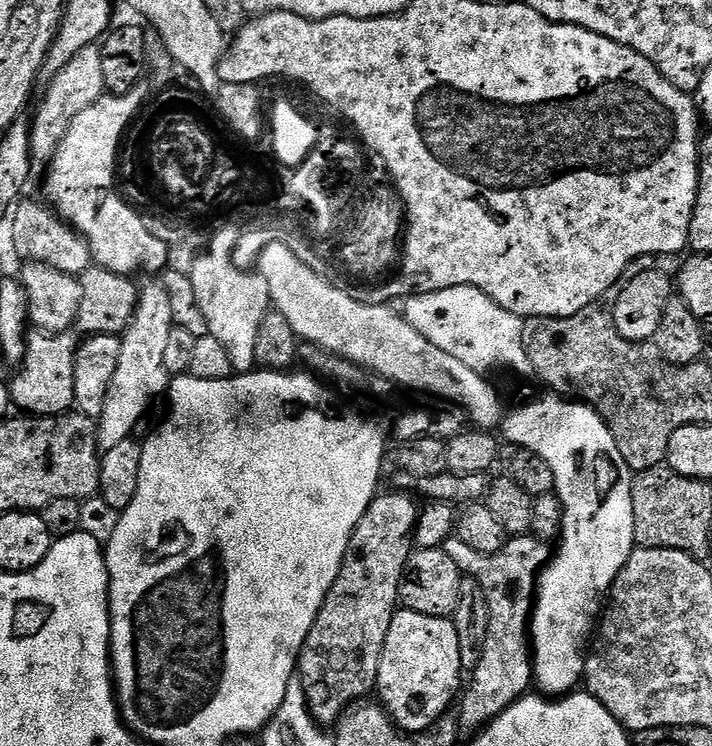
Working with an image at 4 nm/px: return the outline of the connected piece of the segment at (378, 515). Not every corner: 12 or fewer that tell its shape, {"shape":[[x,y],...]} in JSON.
{"shape":[[377,495],[300,651],[310,714],[376,692],[417,501]]}

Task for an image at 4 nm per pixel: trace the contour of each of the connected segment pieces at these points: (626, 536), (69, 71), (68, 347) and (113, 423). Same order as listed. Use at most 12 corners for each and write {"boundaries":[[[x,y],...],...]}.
{"boundaries":[[[536,400],[503,439],[564,506],[530,621],[534,680],[584,679],[633,548],[634,473],[588,404]],[[78,50],[30,120],[32,159],[51,165],[74,118],[106,95],[104,53]],[[77,331],[27,333],[11,399],[24,414],[77,403]],[[162,284],[143,285],[123,333],[99,447],[129,439],[171,389],[175,327]]]}

